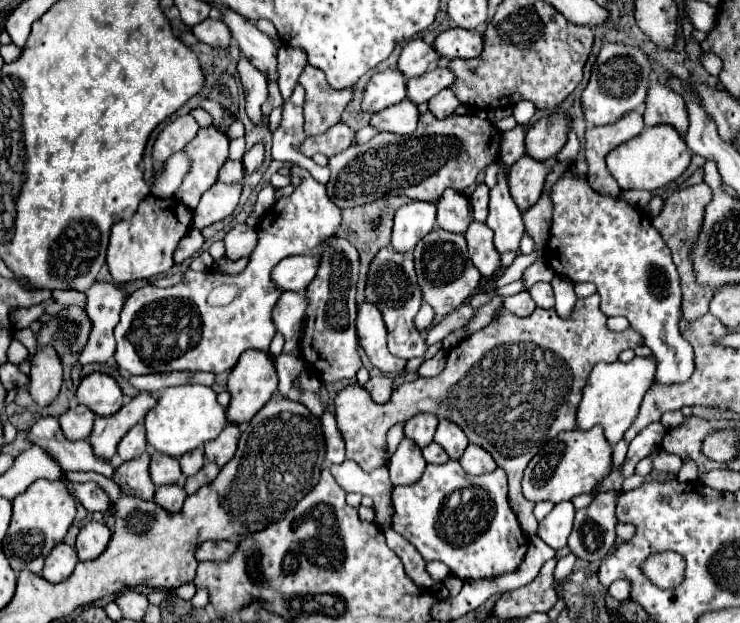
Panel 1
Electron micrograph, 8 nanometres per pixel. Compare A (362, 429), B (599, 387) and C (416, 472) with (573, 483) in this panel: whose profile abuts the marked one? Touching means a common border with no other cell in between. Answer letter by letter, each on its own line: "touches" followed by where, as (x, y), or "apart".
A: touches (531, 459)
B: touches (602, 429)
C: apart

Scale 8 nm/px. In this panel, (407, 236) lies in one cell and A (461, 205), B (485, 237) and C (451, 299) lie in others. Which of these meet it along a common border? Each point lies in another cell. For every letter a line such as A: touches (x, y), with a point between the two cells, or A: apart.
A: touches (436, 214)
B: apart
C: touches (422, 238)

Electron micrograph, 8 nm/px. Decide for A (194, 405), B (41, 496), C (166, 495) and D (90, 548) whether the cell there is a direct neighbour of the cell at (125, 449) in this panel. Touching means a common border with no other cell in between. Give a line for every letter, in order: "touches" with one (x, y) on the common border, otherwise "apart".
A: touches (144, 435)
B: apart
C: apart
D: apart

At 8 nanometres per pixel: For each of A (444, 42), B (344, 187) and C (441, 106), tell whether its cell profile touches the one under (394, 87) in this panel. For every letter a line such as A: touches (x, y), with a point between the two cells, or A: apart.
A: apart
B: apart
C: apart

